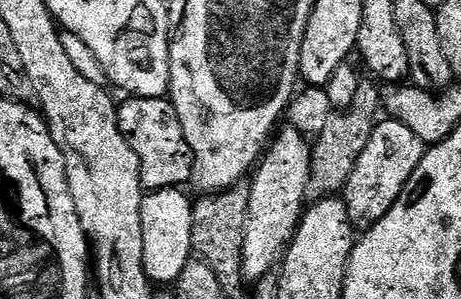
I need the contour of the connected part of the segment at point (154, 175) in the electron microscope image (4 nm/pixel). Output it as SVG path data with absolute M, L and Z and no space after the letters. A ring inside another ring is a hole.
M130 96L125 102L117 105L117 126L127 139L131 151L139 155L141 168L141 184L146 190L175 189L188 186L193 180L193 152L183 135L183 123L179 123L179 115L172 101L165 97L135 97Z

